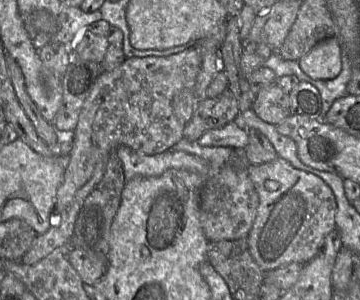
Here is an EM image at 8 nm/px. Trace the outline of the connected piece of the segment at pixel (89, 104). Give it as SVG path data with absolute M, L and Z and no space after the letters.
M225 24L210 38L181 53L167 57L132 57L115 69L102 72L83 104L73 132L63 182L57 190L55 209L50 218L51 227L37 236L21 259L22 264L33 265L55 250L68 248L80 206L103 178L112 150L126 146L145 155L156 155L171 149L184 138L185 124L175 116L172 101L182 90L194 90L202 63L199 48L217 52L224 37Z

